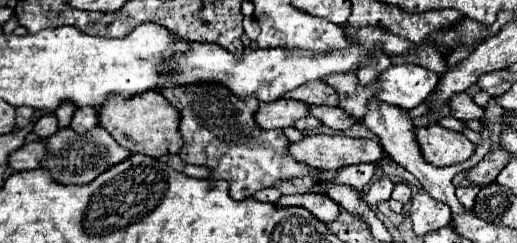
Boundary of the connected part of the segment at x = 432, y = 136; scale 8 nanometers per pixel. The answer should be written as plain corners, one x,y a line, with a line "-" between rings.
440,124
416,128
414,132
424,158
434,166
462,164
476,150
476,146
462,132
442,128

